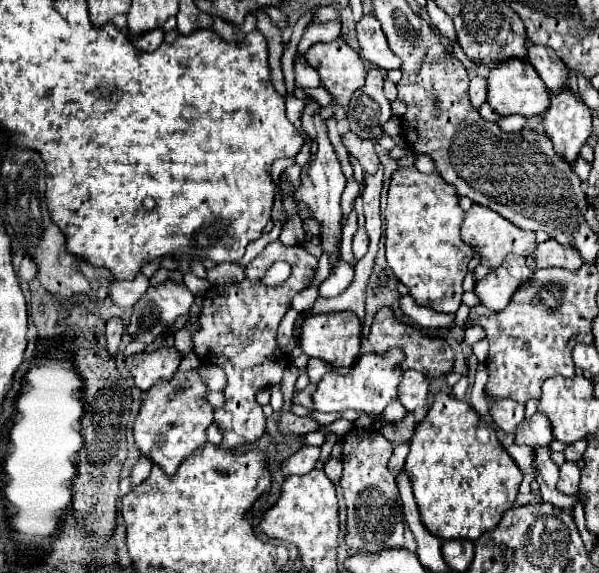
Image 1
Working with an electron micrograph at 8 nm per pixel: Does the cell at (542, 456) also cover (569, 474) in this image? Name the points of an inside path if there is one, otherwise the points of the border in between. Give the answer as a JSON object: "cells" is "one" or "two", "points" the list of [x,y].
{"cells":"two","points":[[559,467],[560,477],[557,483],[557,487],[560,489],[560,492],[564,492],[565,495],[577,495]]}

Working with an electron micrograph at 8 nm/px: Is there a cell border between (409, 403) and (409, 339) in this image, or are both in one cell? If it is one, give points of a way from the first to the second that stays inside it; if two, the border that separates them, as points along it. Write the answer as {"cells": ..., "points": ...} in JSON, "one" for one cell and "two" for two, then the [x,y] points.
{"cells":"two","points":[[403,371],[414,369],[420,372],[425,372],[428,375],[428,378],[432,380]]}

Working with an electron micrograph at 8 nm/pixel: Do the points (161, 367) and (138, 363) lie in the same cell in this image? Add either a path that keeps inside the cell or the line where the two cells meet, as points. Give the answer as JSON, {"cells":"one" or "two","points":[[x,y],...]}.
{"cells":"one","points":[[150,365]]}

